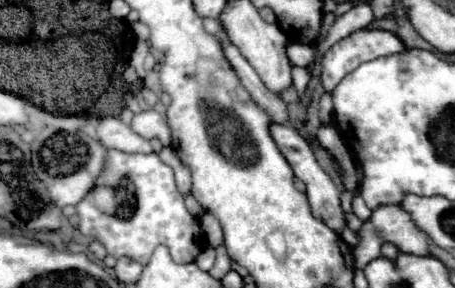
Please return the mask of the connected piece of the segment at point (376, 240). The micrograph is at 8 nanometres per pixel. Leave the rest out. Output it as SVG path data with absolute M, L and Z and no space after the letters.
M395 205L395 207L379 207L379 209L373 211L373 217L367 223L363 223L363 227L361 227L359 245L353 251L355 267L363 269L371 259L379 257L381 255L381 243L385 243L385 241L395 243L399 247L399 251L407 251L407 253L415 253L415 255L429 255L429 243L431 241L427 239L427 235L423 235L423 231L419 231L413 225L411 217L399 205Z

